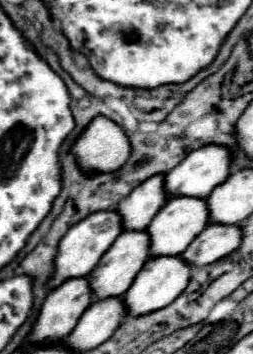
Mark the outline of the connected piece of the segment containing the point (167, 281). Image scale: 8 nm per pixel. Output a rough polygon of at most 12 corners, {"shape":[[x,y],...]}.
{"shape":[[151,257],[123,295],[127,315],[163,309],[183,293],[191,267]]}

